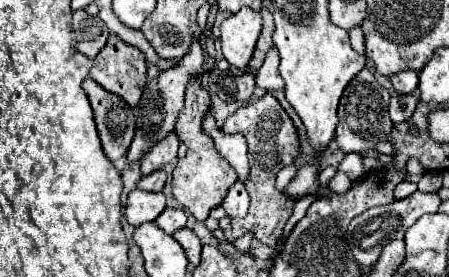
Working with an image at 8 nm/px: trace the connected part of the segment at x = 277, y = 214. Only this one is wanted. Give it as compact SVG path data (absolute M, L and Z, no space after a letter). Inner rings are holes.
M265 93L263 97L243 105L239 111L235 111L225 121L221 131L231 133L231 135L241 133L249 143L251 175L245 181L245 187L249 191L251 205L249 205L249 213L243 219L239 219L237 223L231 223L233 237L241 237L249 231L259 241L263 241L265 245L275 249L281 235L283 235L283 227L293 213L293 205L295 205L295 199L289 199L283 191L279 191L275 187L275 177L283 167L293 165L301 157L299 133L291 121L291 117L285 113L285 109L279 105L279 101L271 93Z

